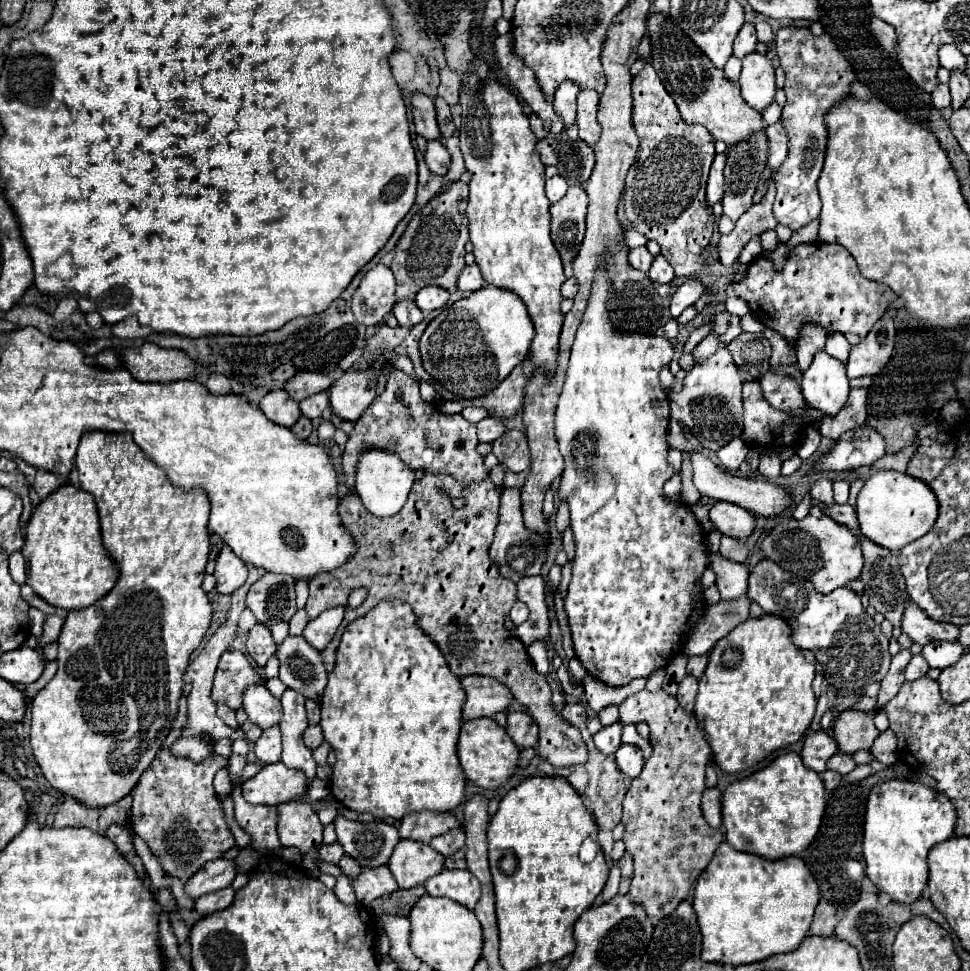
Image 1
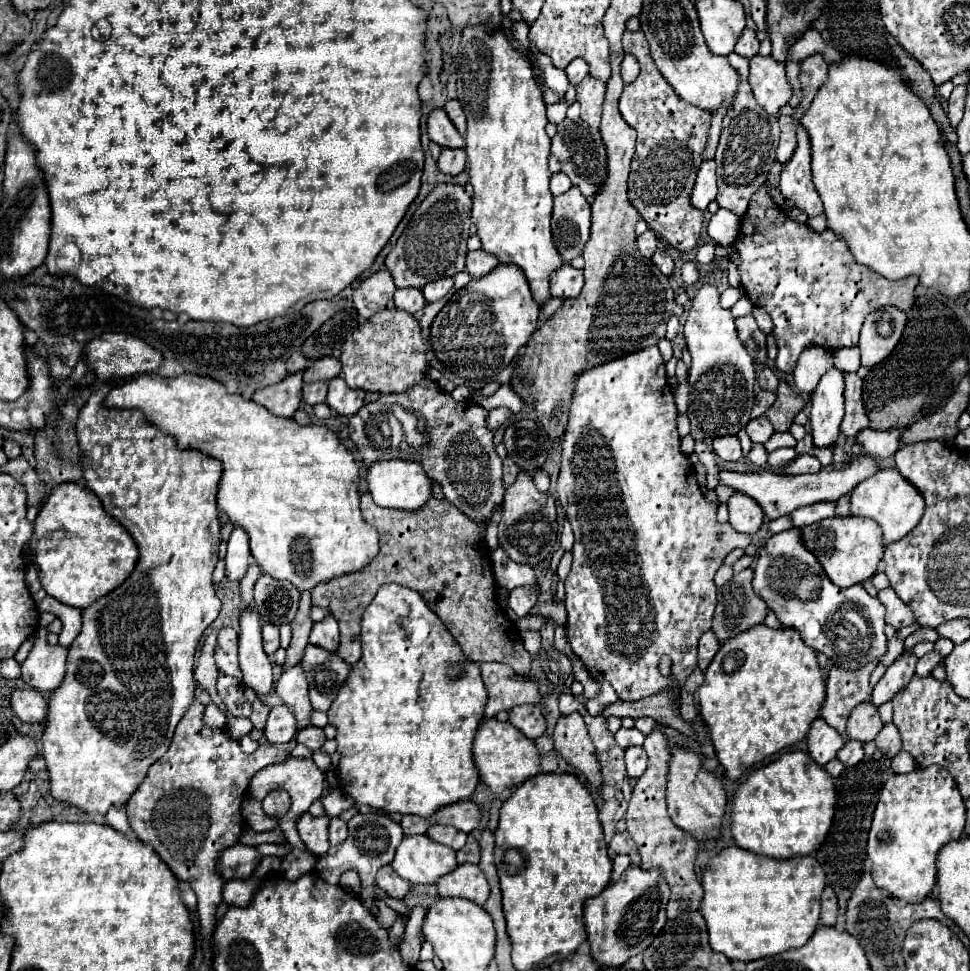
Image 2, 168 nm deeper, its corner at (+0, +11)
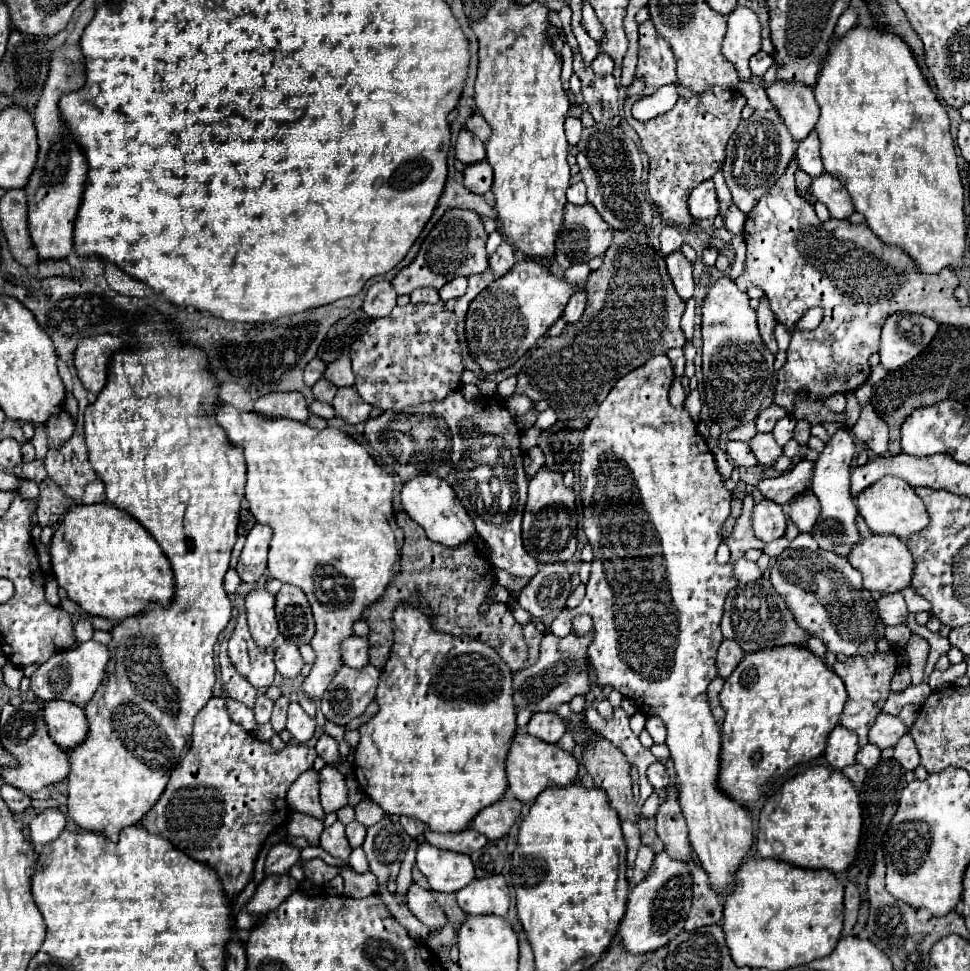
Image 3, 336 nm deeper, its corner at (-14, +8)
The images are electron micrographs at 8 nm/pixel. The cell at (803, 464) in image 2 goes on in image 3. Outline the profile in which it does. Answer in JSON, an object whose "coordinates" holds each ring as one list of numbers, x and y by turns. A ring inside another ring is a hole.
{"coordinates":[[804,460,804,462,798,462,790,472,778,478,760,480,756,488,762,492,764,498,774,500,776,504,786,504,794,496,798,496,800,492,812,486,812,476,814,476,814,462]]}

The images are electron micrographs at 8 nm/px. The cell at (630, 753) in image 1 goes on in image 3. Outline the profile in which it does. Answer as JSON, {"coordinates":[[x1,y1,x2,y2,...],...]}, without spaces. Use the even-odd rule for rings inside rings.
{"coordinates":[[652,762,652,764,648,766,646,776,648,776,648,782,650,782,656,790,666,788,666,784,668,784,668,774,666,774,666,768,664,768,662,762]]}

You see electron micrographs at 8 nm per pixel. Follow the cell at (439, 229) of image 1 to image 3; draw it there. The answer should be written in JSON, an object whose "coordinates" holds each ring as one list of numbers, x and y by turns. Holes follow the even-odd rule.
{"coordinates":[[450,208,434,226,434,230,426,236,416,258,408,266,404,266,392,280,396,292,412,294,416,288,424,288,424,286,432,286,440,290,456,276,472,276,488,270,488,254,484,250,486,238,488,234,484,232,482,218,474,210]]}

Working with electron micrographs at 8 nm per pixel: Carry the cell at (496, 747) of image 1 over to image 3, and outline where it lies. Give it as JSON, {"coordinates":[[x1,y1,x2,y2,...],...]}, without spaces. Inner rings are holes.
{"coordinates":[[516,732,510,742,510,752,506,756,508,788,520,802,534,802,536,796,548,786,568,786,576,780,578,762,570,752,564,752,558,744,542,742,536,736]]}

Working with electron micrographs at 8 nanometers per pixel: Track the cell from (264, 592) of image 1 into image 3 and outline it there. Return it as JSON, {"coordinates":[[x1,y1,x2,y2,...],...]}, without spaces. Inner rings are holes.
{"coordinates":[[282,584,276,594,276,618,280,634,296,646,306,644,314,636,314,618,306,594,290,584]]}

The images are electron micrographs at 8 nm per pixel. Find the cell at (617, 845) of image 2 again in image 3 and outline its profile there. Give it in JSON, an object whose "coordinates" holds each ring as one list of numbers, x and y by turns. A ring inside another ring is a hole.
{"coordinates":[[638,820,638,828,640,828,642,844,650,846,652,852,658,856,664,848,662,848,662,842,658,840,658,834,654,832,654,820]]}

